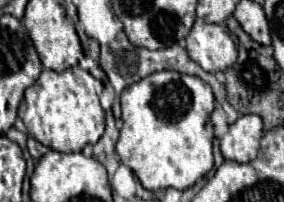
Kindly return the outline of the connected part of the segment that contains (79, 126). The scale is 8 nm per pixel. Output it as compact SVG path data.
M77 66L65 72L43 70L37 82L25 90L23 102L19 104L19 118L27 126L29 136L57 152L81 152L85 144L95 144L105 132L97 80Z

